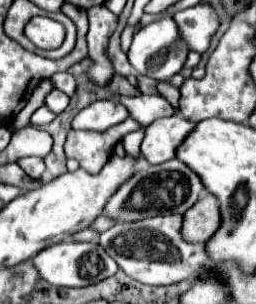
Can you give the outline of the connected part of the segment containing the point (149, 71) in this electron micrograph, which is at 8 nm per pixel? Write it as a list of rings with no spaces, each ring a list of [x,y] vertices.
[[[162,17],[160,21],[154,21],[150,25],[146,25],[144,29],[140,29],[134,39],[132,39],[132,47],[128,51],[128,59],[132,63],[132,67],[142,73],[148,75],[156,81],[168,81],[170,77],[174,77],[176,73],[182,71],[186,57],[188,57],[190,49],[186,45],[186,41],[182,41],[178,25],[172,17]]]

